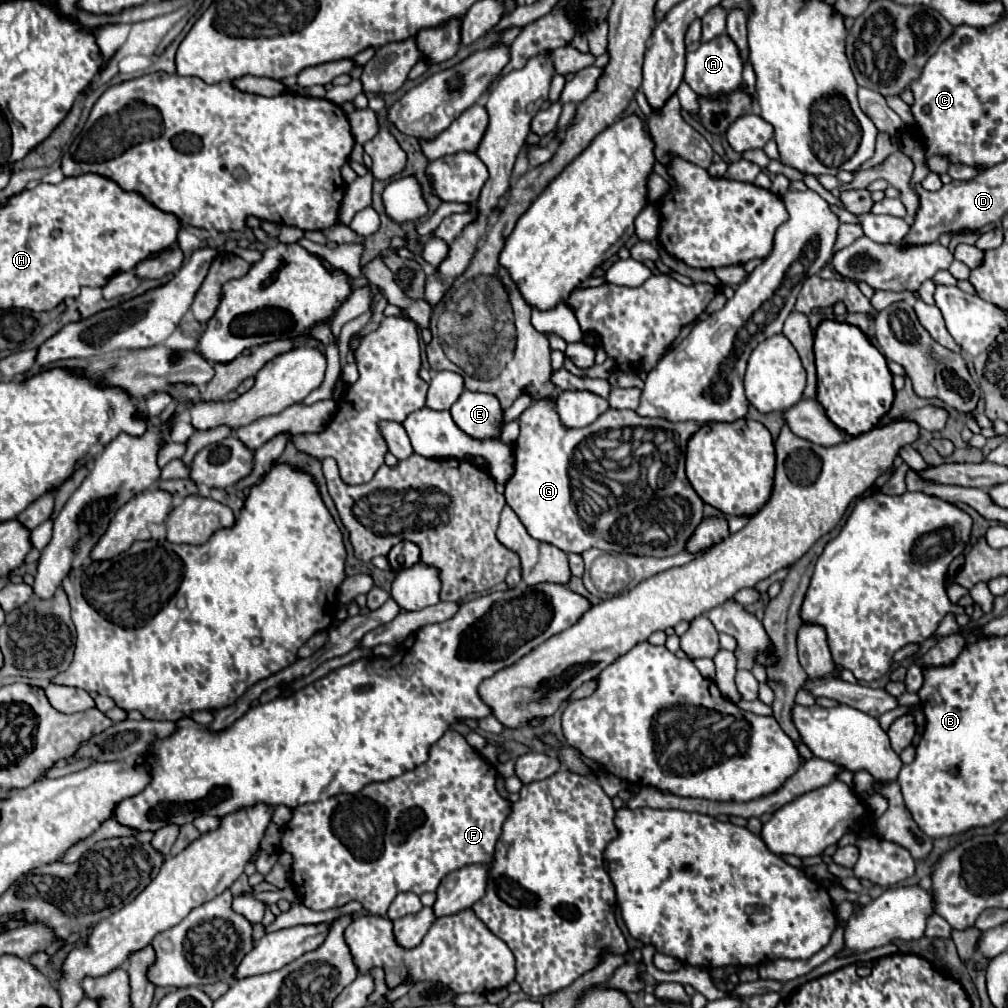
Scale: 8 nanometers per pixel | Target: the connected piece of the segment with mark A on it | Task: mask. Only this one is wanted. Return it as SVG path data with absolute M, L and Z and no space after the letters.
M721 34L711 42L701 44L695 52L687 54L683 80L699 96L715 96L727 90L735 90L741 84L741 72L743 72L743 58L739 54L737 44L727 34Z

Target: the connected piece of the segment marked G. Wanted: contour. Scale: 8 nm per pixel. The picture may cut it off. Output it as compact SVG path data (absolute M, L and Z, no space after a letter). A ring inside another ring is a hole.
M539 398L539 400L535 400L535 402L521 414L521 418L519 418L519 428L521 428L521 432L519 432L517 442L515 442L513 476L511 476L509 482L505 484L505 502L507 502L507 506L519 516L521 524L525 526L525 530L527 530L527 534L529 534L531 538L535 538L535 540L539 540L539 542L553 544L553 546L557 546L559 550L563 550L565 554L583 554L583 552L589 550L589 548L599 548L599 550L609 552L609 554L631 554L631 556L667 558L667 556L675 556L675 554L679 554L679 552L685 552L685 544L689 542L689 538L693 536L693 532L697 530L697 526L703 522L703 500L697 496L697 492L693 490L693 486L689 484L689 480L687 480L687 476L685 476L685 452L687 452L687 442L689 442L689 438L701 428L697 422L677 422L677 424L673 422L673 424L671 424L671 422L667 422L667 420L663 420L663 418L645 418L645 416L639 416L635 410L615 410L615 408L609 408L607 412L603 412L595 422L591 422L591 424L585 426L585 428L567 428L567 426L561 424L561 418L559 418L559 414L557 414L555 402L553 402L551 398ZM635 426L651 428L651 430L661 430L661 432L663 432L663 434L661 434L661 458L659 458L659 462L663 462L663 466L661 466L661 472L659 472L659 476L657 476L657 488L653 488L653 486L649 486L649 484L645 484L645 486L641 488L637 482L629 482L629 480L627 480L627 482L623 482L623 484L629 484L629 498L625 498L625 502L629 502L629 504L607 504L607 506L601 506L599 502L595 502L593 494L587 490L589 474L583 476L583 470L581 470L579 482L573 482L571 470L573 470L573 466L577 466L577 462L575 462L575 452L577 452L579 444L585 442L589 436L595 436L595 434L599 434L599 432L603 432L603 430L611 430L611 428L635 428Z

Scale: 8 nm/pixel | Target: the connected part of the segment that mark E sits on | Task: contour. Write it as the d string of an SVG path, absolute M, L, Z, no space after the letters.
M465 390L451 406L453 422L475 440L499 440L503 422L503 408L493 394Z

